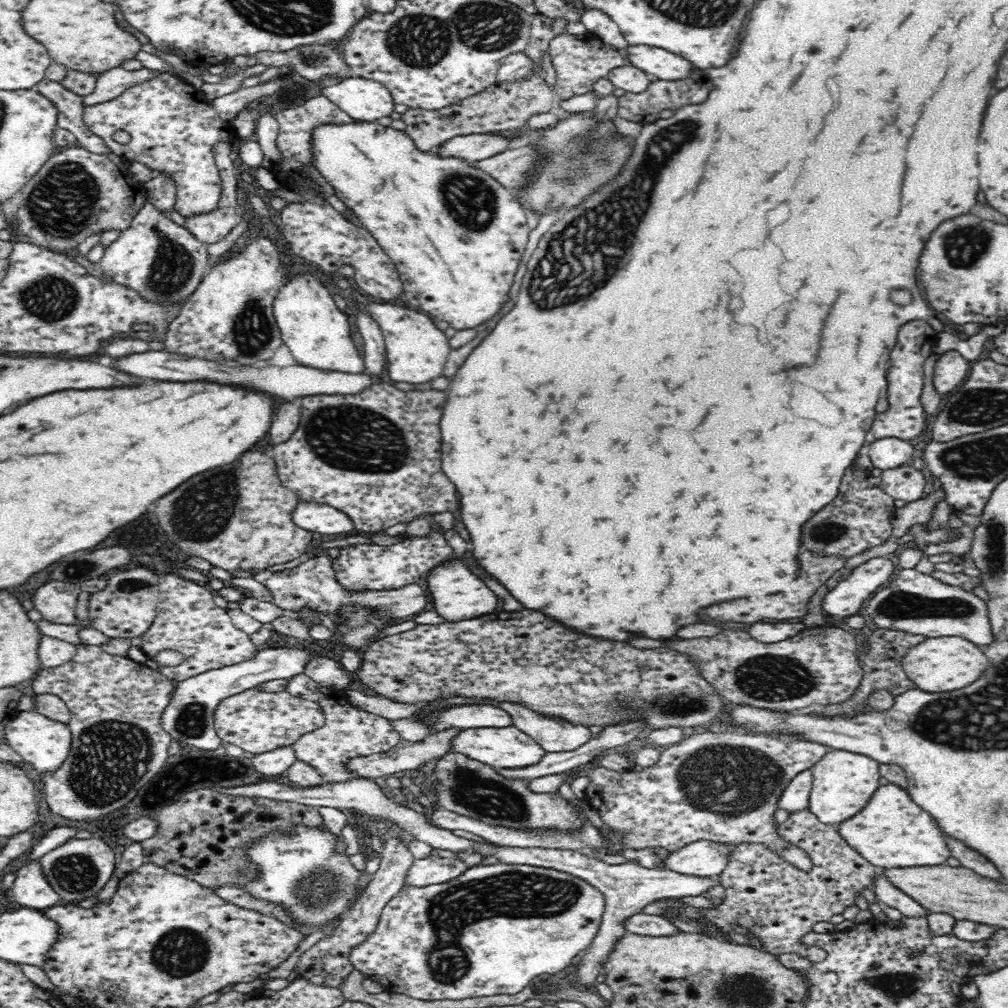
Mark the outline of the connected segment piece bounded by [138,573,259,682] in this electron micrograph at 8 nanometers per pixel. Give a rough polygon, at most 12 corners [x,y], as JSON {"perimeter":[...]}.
{"perimeter":[[160,576],[138,647],[184,655],[172,681],[254,658],[259,647],[207,585]]}

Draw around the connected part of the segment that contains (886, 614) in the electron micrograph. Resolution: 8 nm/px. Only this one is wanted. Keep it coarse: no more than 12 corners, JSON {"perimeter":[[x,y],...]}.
{"perimeter":[[899,569],[866,602],[878,628],[992,644],[987,605]]}

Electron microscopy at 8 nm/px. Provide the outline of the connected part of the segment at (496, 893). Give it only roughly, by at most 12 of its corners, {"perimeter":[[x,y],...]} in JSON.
{"perimeter":[[482,864],[406,885],[350,963],[418,1000],[518,994],[605,896]]}

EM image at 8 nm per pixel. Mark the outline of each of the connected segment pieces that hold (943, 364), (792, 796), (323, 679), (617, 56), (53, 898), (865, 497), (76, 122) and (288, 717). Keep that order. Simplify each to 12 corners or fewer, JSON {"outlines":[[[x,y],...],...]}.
{"outlines":[[[956,350],[942,353],[933,374],[944,394],[964,382],[970,361]],[[810,769],[797,774],[776,802],[778,810],[809,810]],[[318,656],[306,676],[324,687],[346,690],[355,685],[340,659]],[[596,35],[550,40],[554,95],[592,91],[594,82],[626,64]],[[40,859],[24,864],[11,887],[13,902],[37,911],[58,893]],[[852,464],[800,552],[848,559],[891,537],[895,497]],[[46,78],[33,89],[54,103],[58,126],[94,154],[111,152],[82,116],[82,95]],[[258,687],[222,700],[223,742],[254,755],[294,747],[323,709]]]}

